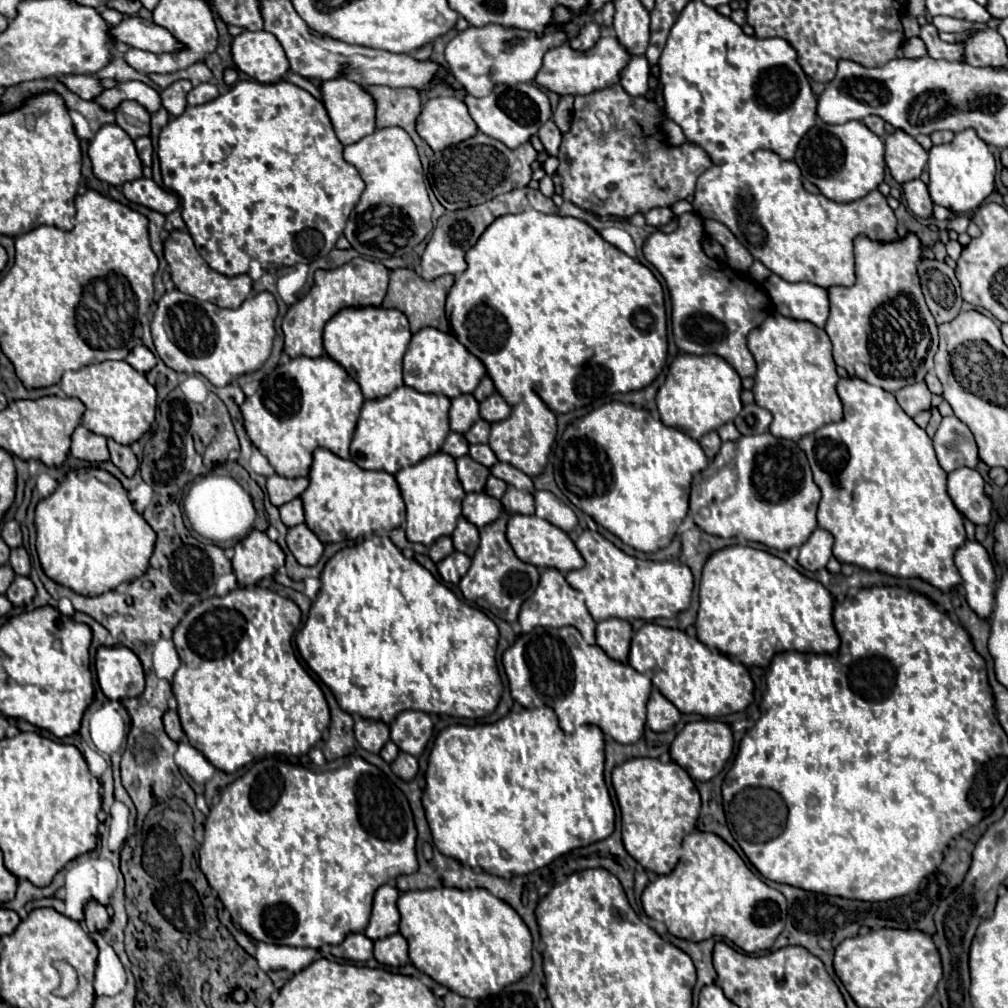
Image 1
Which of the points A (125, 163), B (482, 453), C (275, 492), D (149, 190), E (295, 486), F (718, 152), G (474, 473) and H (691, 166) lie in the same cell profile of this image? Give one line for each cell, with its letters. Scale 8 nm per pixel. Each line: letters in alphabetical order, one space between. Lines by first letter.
A
B
C E
D
F
G
H

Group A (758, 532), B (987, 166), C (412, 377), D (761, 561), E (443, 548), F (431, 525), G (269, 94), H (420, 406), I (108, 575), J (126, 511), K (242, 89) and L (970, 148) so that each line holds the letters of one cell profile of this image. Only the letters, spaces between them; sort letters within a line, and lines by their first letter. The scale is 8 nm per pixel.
A
B L
C
D
E
F
G K
H
I J

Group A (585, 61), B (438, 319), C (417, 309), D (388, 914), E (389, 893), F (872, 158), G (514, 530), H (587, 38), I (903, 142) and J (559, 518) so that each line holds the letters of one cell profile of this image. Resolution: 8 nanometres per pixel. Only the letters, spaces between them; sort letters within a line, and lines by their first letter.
A
B C
D E
F
G
H
I
J

